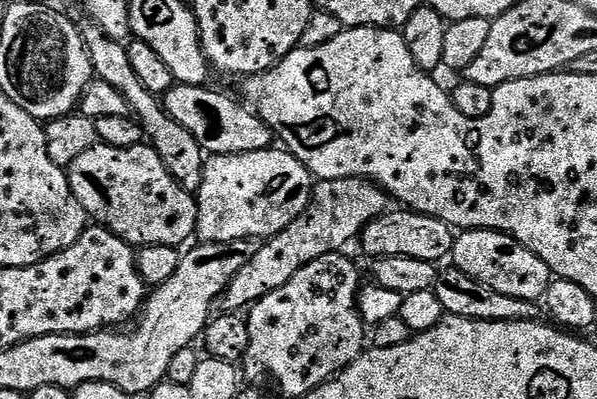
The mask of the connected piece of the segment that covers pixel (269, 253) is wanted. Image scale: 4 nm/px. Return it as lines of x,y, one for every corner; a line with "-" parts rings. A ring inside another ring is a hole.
336,178
335,180
318,180
314,185
314,194
310,205
280,234
269,237
259,247
258,252
232,278
226,287
226,293
220,301
227,313
238,314
258,303
260,298
272,294
272,290
280,290
308,262
316,262
316,258
324,258
333,252
342,252
345,244
350,244
361,237
363,230
376,218
388,211
388,193
371,180
360,178

